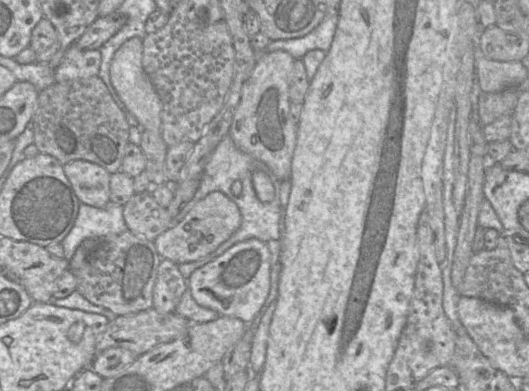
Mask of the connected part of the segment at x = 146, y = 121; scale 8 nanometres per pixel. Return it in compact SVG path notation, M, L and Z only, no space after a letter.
M133 37L123 43L110 64L111 83L127 109L137 119L139 126L157 134L161 132L162 102L142 63L143 39Z

